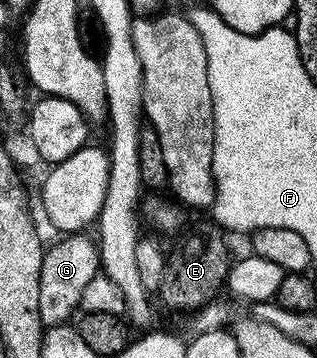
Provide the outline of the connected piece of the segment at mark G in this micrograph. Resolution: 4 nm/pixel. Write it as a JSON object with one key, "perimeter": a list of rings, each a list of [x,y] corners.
{"perimeter":[[[87,232],[67,234],[56,245],[45,250],[40,273],[39,310],[45,328],[53,329],[64,324],[81,306],[84,289],[100,273],[100,255],[95,238]]]}

